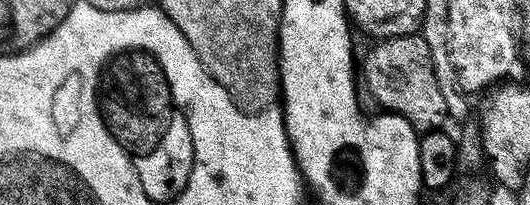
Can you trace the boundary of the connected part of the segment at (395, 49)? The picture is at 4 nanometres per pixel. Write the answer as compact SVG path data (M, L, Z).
M419 34L414 36L391 36L385 40L376 40L364 60L362 58L362 82L368 86L368 92L381 105L381 109L393 112L395 116L406 118L417 133L435 132L445 127L444 120L449 119L438 78L434 78L434 62L430 62L430 50Z

